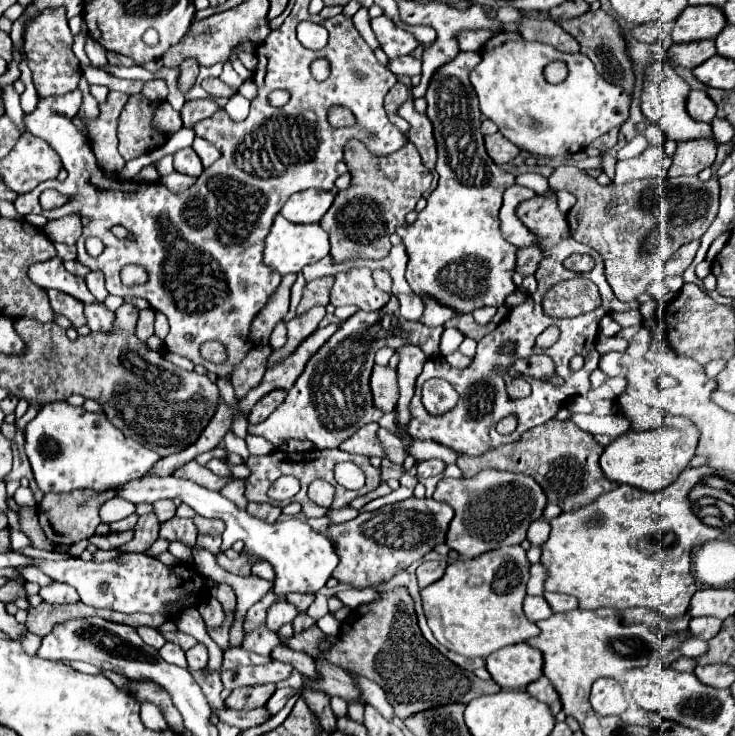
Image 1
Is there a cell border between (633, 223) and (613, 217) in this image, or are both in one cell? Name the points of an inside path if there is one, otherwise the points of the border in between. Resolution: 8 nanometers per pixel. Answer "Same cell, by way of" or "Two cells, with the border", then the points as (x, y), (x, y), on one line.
Same cell, by way of (623, 221)

